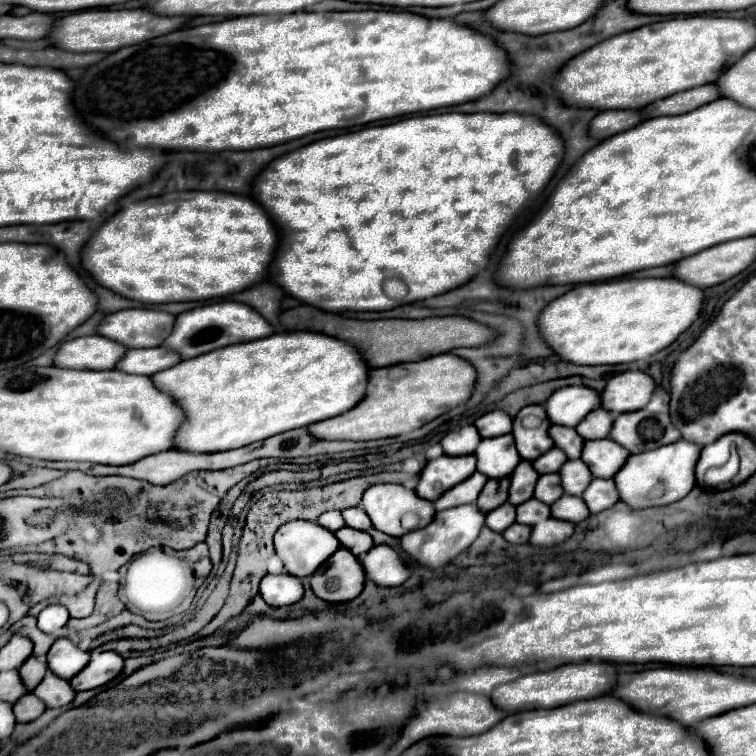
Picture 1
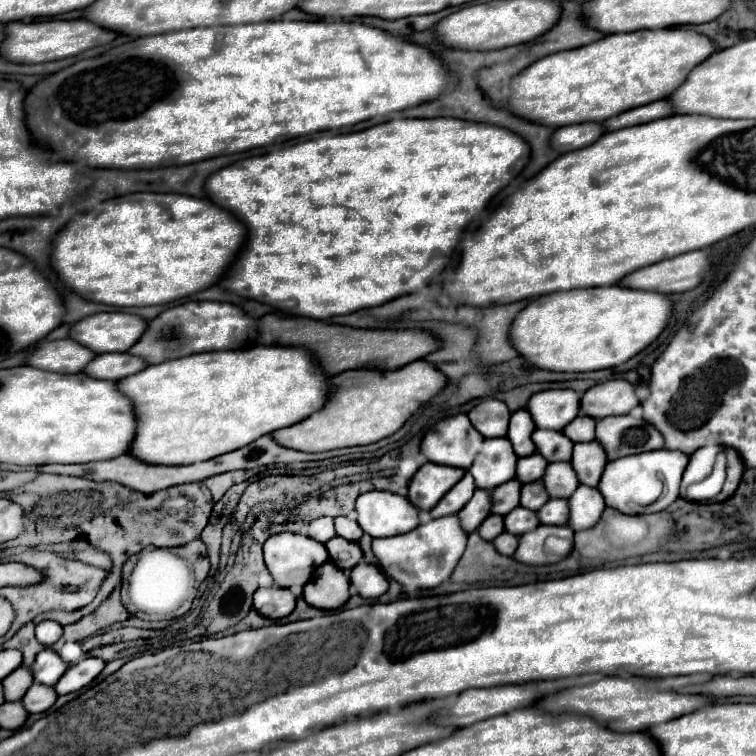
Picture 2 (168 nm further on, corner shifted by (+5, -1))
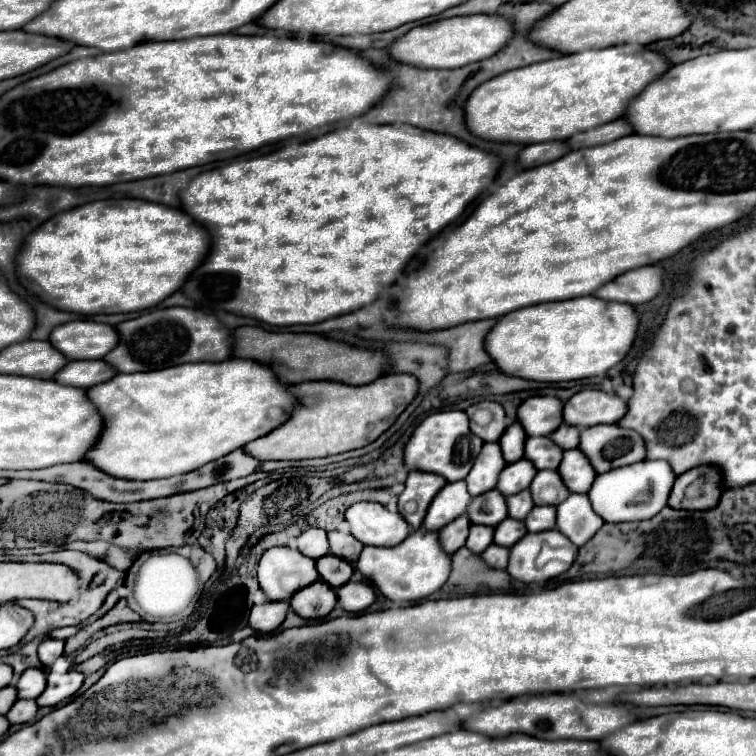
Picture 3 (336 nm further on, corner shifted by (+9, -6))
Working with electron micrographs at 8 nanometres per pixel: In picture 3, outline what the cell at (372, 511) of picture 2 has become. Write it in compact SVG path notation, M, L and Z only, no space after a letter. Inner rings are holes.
M358 502L346 510L350 532L364 546L396 546L408 534L410 526L398 512L390 512L376 502Z

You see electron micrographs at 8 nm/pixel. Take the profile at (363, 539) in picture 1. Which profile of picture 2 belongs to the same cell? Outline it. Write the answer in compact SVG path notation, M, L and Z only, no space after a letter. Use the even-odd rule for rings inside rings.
M332 537L328 543L326 543L326 549L328 549L328 555L330 555L330 561L334 561L340 569L344 571L350 571L354 565L358 565L358 561L362 559L362 549L356 541L348 541L344 537Z

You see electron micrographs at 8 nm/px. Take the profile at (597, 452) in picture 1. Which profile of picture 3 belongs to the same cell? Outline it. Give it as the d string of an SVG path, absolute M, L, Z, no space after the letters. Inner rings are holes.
M578 448L564 452L564 458L558 466L558 474L564 480L566 488L576 494L586 494L596 478L596 472L592 470L588 458L584 458Z

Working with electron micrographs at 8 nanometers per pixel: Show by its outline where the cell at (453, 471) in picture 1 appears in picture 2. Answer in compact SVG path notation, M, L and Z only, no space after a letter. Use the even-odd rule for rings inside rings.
M426 463L422 465L416 475L412 477L410 489L408 489L408 499L412 505L418 509L430 511L442 497L464 477L464 469L458 467L448 467L448 465L438 465L438 463Z

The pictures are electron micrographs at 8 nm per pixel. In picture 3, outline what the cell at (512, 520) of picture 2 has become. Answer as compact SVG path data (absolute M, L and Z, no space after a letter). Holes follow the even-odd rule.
M506 518L504 522L500 522L500 524L494 528L494 544L504 546L504 548L510 548L510 546L514 546L526 532L528 532L528 530L526 530L524 522L514 520L514 518Z

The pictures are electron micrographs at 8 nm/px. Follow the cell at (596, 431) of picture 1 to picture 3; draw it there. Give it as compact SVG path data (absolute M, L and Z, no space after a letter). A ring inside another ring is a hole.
M562 424L558 430L552 432L550 436L554 440L556 446L560 446L562 450L570 450L570 448L578 448L578 440L580 440L580 432L576 426L568 426Z

